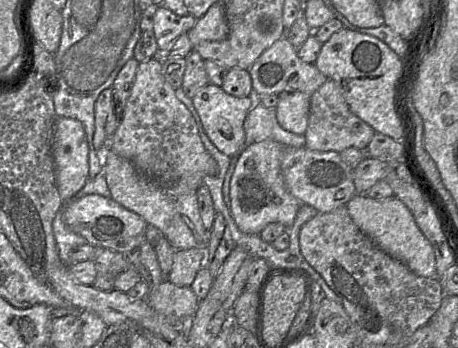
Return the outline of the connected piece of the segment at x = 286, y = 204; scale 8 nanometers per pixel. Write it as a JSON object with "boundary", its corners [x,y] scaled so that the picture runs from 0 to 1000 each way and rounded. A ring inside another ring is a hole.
{"boundary":[[[596,402],[546,414],[522,451],[502,520],[502,609],[522,661],[566,672],[594,638],[635,649],[657,580],[624,537],[614,491],[618,431],[624,420]]]}

